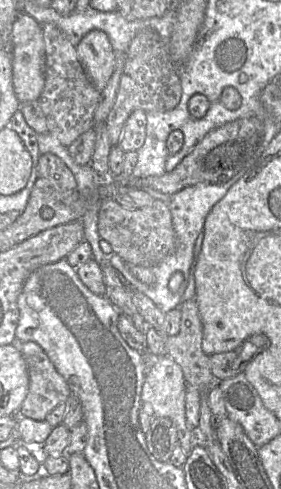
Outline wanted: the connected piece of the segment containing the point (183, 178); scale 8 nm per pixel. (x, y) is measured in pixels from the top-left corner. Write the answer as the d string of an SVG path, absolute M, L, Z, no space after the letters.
M258 118L239 119L224 124L223 126L215 128L207 133L205 137L196 144L192 151L183 158L183 160L173 171L166 172L161 176L149 176L137 179L137 181L135 181L135 185L132 186L136 186L140 189L153 188L162 193L173 195L187 186L192 186L198 183L223 184L235 176L254 157L261 144L263 131L263 123Z

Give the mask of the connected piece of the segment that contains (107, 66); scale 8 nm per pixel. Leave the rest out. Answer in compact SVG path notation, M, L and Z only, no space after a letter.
M91 30L76 46L80 61L92 85L102 91L114 70L115 51L109 38L101 30Z

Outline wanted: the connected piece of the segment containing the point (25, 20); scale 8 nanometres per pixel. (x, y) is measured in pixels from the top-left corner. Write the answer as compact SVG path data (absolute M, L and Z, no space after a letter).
M20 13L10 27L12 37L12 84L20 103L38 100L45 84L45 45L42 26L30 15Z

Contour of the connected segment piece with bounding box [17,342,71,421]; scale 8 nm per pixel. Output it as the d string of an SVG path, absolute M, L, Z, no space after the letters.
M35 342L21 345L29 376L27 394L18 416L42 421L59 404L67 402L71 390L44 350Z

